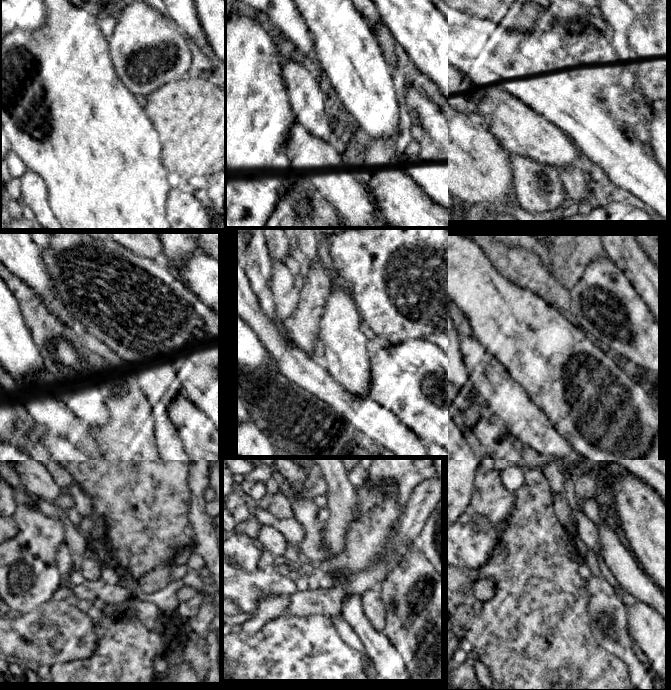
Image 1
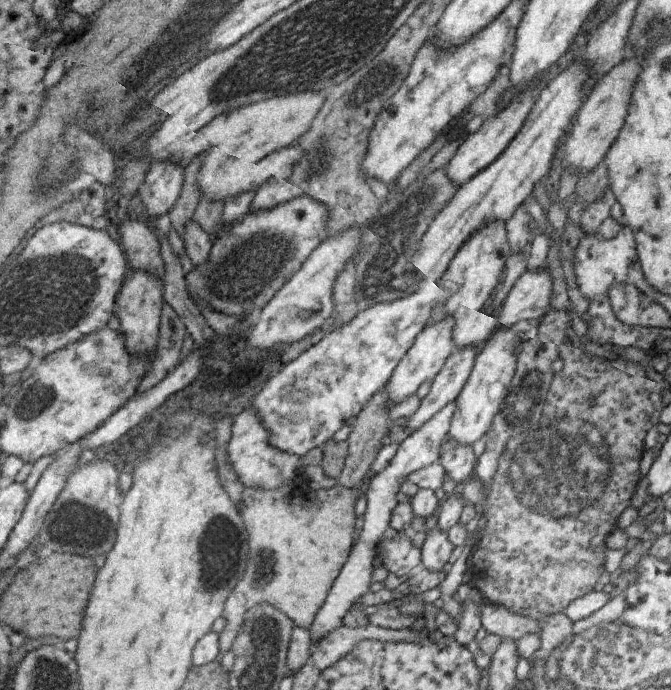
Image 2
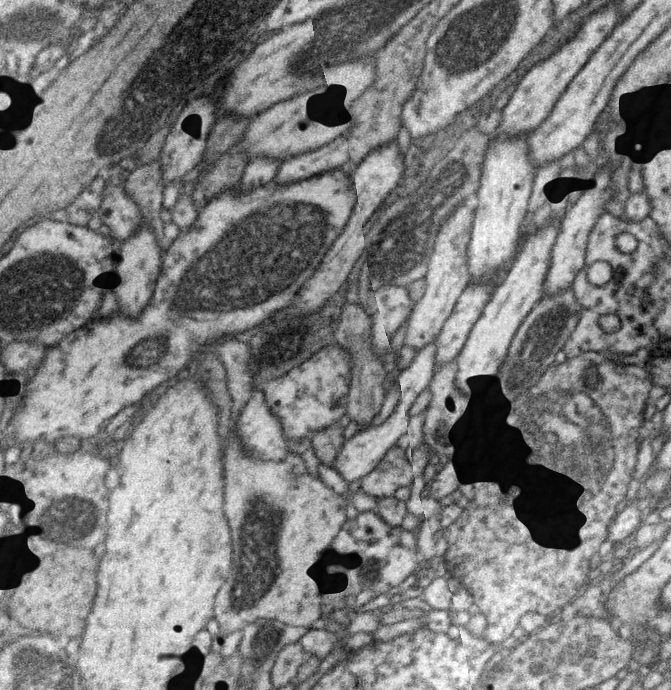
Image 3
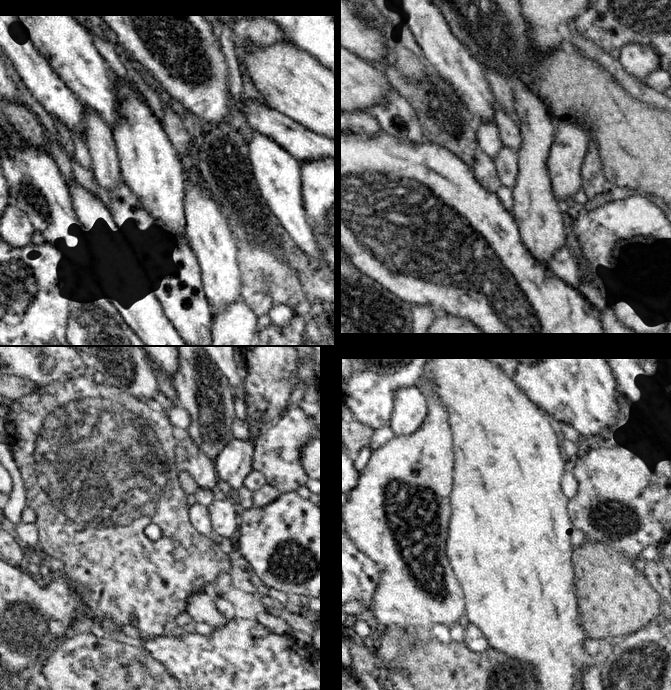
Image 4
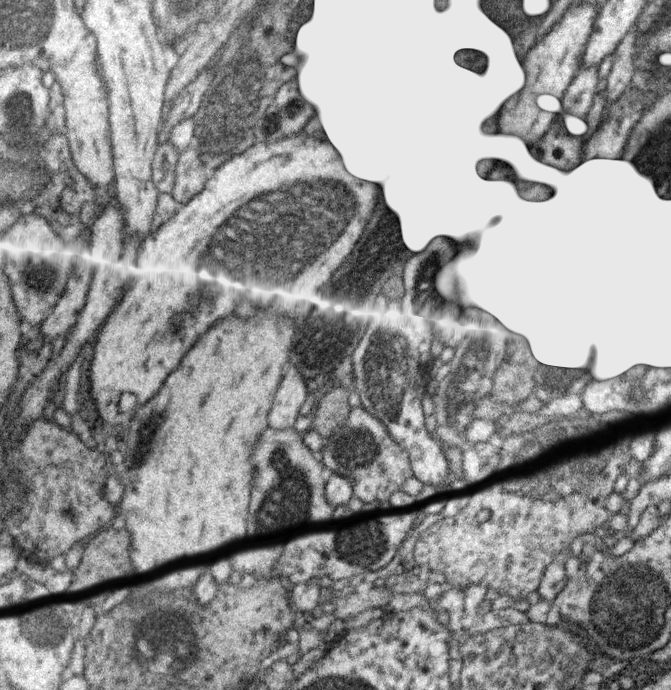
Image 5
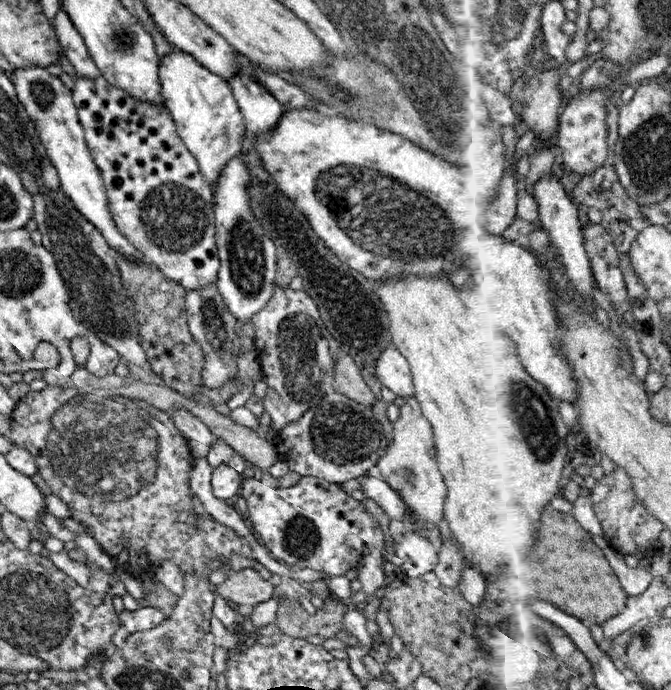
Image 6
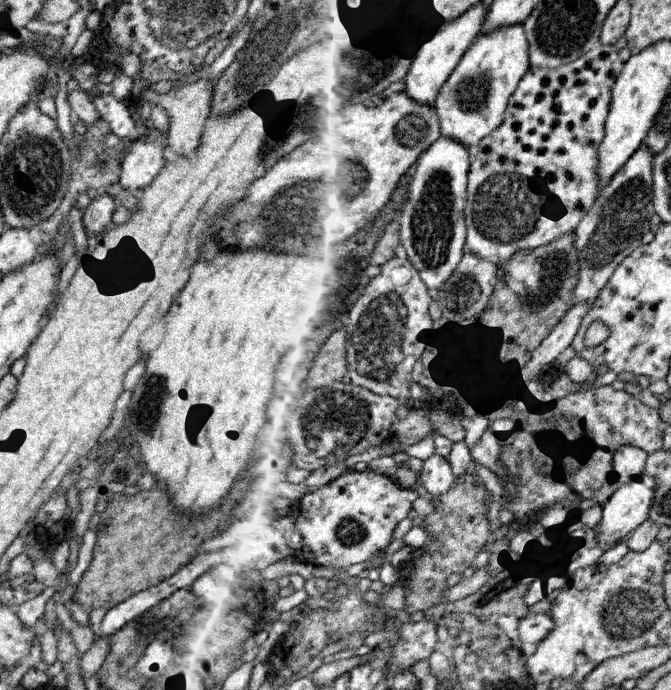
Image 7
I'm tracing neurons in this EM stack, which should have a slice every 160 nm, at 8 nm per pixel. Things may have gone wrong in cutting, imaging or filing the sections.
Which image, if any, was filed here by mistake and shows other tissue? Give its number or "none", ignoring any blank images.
none

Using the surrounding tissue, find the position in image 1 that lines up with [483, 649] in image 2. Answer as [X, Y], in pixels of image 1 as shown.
[191, 630]

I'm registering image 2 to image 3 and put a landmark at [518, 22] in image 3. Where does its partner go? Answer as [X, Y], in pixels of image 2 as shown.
[510, 26]

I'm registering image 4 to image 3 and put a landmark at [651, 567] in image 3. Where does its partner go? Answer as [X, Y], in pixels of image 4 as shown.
[1, 577]

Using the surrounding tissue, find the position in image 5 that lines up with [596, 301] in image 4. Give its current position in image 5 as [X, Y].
[89, 322]

